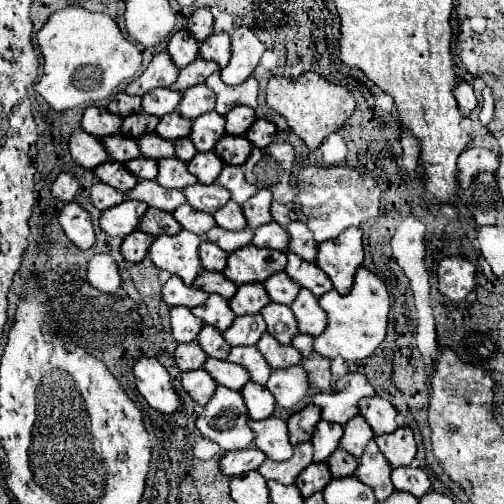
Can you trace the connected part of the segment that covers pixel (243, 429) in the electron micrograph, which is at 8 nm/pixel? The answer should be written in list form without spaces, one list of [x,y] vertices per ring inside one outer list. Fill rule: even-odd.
[[[216,387],[212,399],[204,405],[202,415],[196,419],[198,431],[210,441],[218,443],[224,451],[246,449],[252,445],[250,427],[246,427],[246,405],[238,391]]]

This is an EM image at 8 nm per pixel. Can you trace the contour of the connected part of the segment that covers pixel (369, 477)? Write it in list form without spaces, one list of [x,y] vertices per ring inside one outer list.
[[[372,439],[362,457],[358,459],[358,467],[354,471],[354,477],[358,477],[362,483],[366,483],[368,487],[374,489],[374,495],[376,495],[376,501],[384,501],[392,491],[394,491],[394,485],[390,483],[390,465],[386,461],[386,457],[380,453],[376,441]]]

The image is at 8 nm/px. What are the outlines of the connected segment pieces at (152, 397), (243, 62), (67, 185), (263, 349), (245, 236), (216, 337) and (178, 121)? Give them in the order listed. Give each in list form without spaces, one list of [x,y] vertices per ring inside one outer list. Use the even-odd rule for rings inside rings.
[[[138,359],[134,363],[134,383],[146,403],[160,413],[174,413],[180,405],[180,397],[172,387],[168,371],[156,359]]]
[[[248,27],[234,29],[230,33],[230,39],[232,57],[230,63],[222,69],[222,81],[226,81],[226,85],[240,85],[252,75],[266,47]]]
[[[60,173],[52,185],[52,195],[64,203],[70,203],[78,189],[80,189],[80,183],[76,181],[76,177],[72,177],[70,173]]]
[[[264,333],[260,337],[260,341],[256,343],[256,349],[264,355],[266,363],[272,369],[286,369],[286,367],[300,363],[298,351],[294,351],[294,347],[290,347],[290,345],[282,347],[280,343],[274,343],[274,339],[270,339],[270,333]]]
[[[214,227],[210,233],[202,235],[204,241],[210,241],[214,245],[218,245],[224,251],[234,251],[236,247],[248,245],[252,241],[252,229],[244,229],[244,231],[222,231],[220,227]]]
[[[202,327],[198,333],[198,345],[202,347],[202,351],[208,357],[214,359],[226,359],[226,355],[230,353],[228,343],[222,339],[220,331],[214,331],[214,327]]]
[[[170,113],[170,115],[164,115],[156,127],[156,133],[162,137],[162,139],[168,139],[168,141],[174,141],[174,139],[182,139],[182,137],[188,137],[190,133],[190,127],[192,127],[192,121],[190,119],[182,119],[182,115],[178,113]]]

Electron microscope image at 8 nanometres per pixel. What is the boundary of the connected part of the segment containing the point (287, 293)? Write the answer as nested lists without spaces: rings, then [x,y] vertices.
[[[284,271],[266,279],[264,289],[274,303],[282,303],[282,305],[290,305],[294,301],[294,295],[298,295],[298,291],[300,291],[298,283],[294,283]]]

